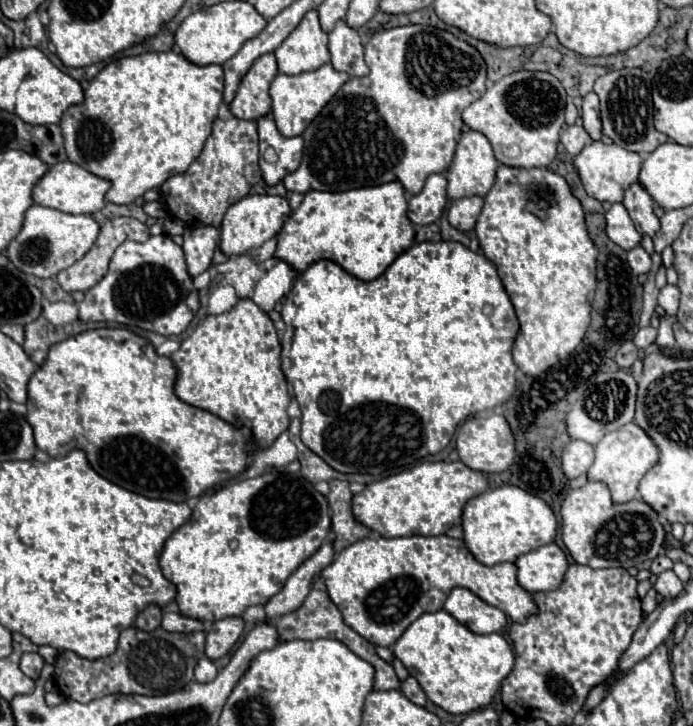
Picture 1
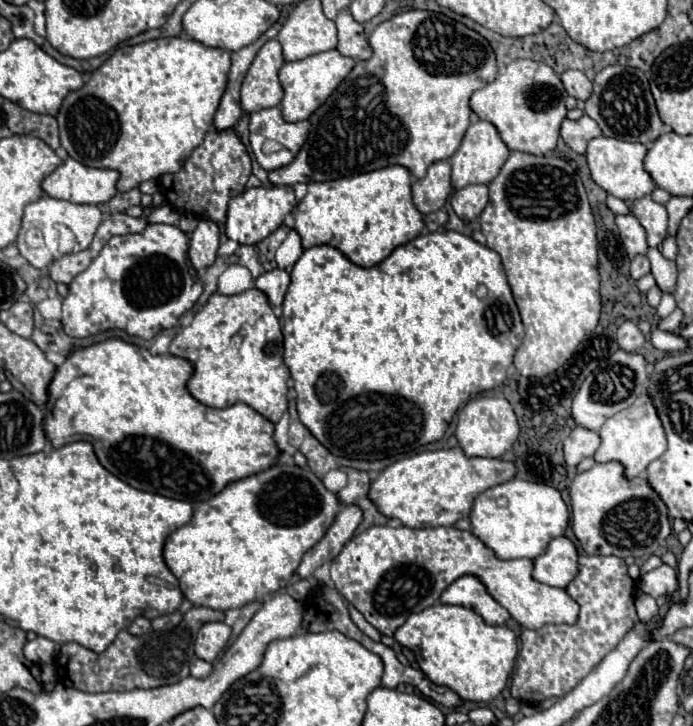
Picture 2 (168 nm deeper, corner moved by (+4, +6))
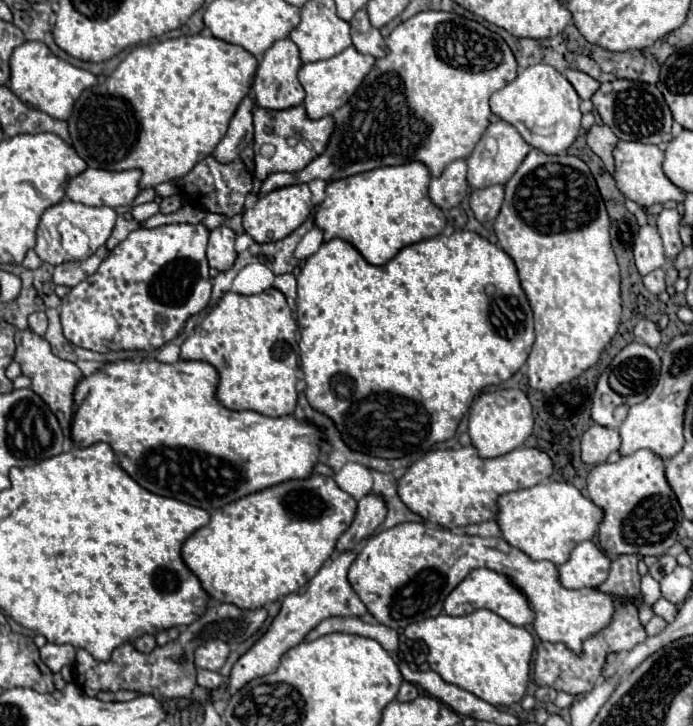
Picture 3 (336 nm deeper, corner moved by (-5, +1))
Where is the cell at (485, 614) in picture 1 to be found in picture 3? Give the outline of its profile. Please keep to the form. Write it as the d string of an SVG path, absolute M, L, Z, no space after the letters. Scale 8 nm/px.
M474 569L468 573L468 577L452 589L452 593L444 601L444 611L448 615L468 615L476 609L490 609L510 621L512 625L528 625L534 621L534 611L528 605L526 595L514 585L514 581L508 575L496 573L492 569Z

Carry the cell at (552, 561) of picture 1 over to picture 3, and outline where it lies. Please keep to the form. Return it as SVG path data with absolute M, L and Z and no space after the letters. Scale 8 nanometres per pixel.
M584 541L572 551L570 559L558 567L558 571L566 589L598 587L608 577L610 557L594 541Z

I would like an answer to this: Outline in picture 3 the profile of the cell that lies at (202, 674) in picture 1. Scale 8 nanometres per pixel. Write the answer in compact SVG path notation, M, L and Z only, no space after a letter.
M198 669L198 685L212 691L212 689L218 689L222 683L224 683L224 677L216 671L206 671L206 669Z

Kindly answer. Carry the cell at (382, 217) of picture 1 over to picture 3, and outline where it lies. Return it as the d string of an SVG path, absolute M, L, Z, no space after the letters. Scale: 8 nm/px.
M412 161L396 167L378 167L352 177L336 179L326 187L326 199L316 213L316 225L324 229L324 241L340 237L352 243L368 263L384 265L402 247L430 239L446 227L446 215L428 197L430 171Z

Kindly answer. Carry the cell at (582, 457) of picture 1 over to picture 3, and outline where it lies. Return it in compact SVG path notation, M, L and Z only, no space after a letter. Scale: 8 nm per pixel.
M592 425L582 437L582 461L598 465L608 459L612 451L620 447L620 435L616 429L604 425Z

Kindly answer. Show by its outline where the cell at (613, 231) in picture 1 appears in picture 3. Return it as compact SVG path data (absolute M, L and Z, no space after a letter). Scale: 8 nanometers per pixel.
M654 225L640 227L640 233L634 243L634 259L640 275L648 275L650 271L664 269L668 265L662 249L662 239Z

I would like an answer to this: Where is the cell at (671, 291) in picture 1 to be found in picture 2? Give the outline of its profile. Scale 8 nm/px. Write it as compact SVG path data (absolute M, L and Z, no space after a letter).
M649 248L647 258L651 262L651 274L657 280L657 286L665 294L675 292L675 282L677 282L677 268L675 262L663 258L663 254L657 248Z

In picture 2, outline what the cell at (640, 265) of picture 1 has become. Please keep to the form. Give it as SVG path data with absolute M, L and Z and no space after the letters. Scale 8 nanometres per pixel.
M639 254L639 256L635 256L631 260L631 278L637 280L637 278L641 278L645 274L649 274L649 260L647 260L647 256Z

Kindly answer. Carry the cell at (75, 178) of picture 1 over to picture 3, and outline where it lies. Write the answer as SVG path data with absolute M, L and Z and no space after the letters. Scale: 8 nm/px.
M86 169L84 173L70 179L66 197L82 205L130 205L140 193L140 169L130 171L106 171Z

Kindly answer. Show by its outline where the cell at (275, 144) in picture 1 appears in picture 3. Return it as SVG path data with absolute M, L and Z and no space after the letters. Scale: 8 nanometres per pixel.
M302 105L282 109L282 111L254 107L252 117L254 117L254 153L256 153L254 155L254 163L256 163L254 175L260 181L264 181L270 173L276 173L276 171L298 173L300 169L304 169L312 159L324 153L330 141L330 135L334 131L332 117L310 119Z

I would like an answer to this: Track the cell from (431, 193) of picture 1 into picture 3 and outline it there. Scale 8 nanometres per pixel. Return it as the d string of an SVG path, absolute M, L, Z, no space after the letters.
M464 159L452 161L440 177L430 181L430 199L444 211L460 205L466 193L468 193L468 183L466 183Z

